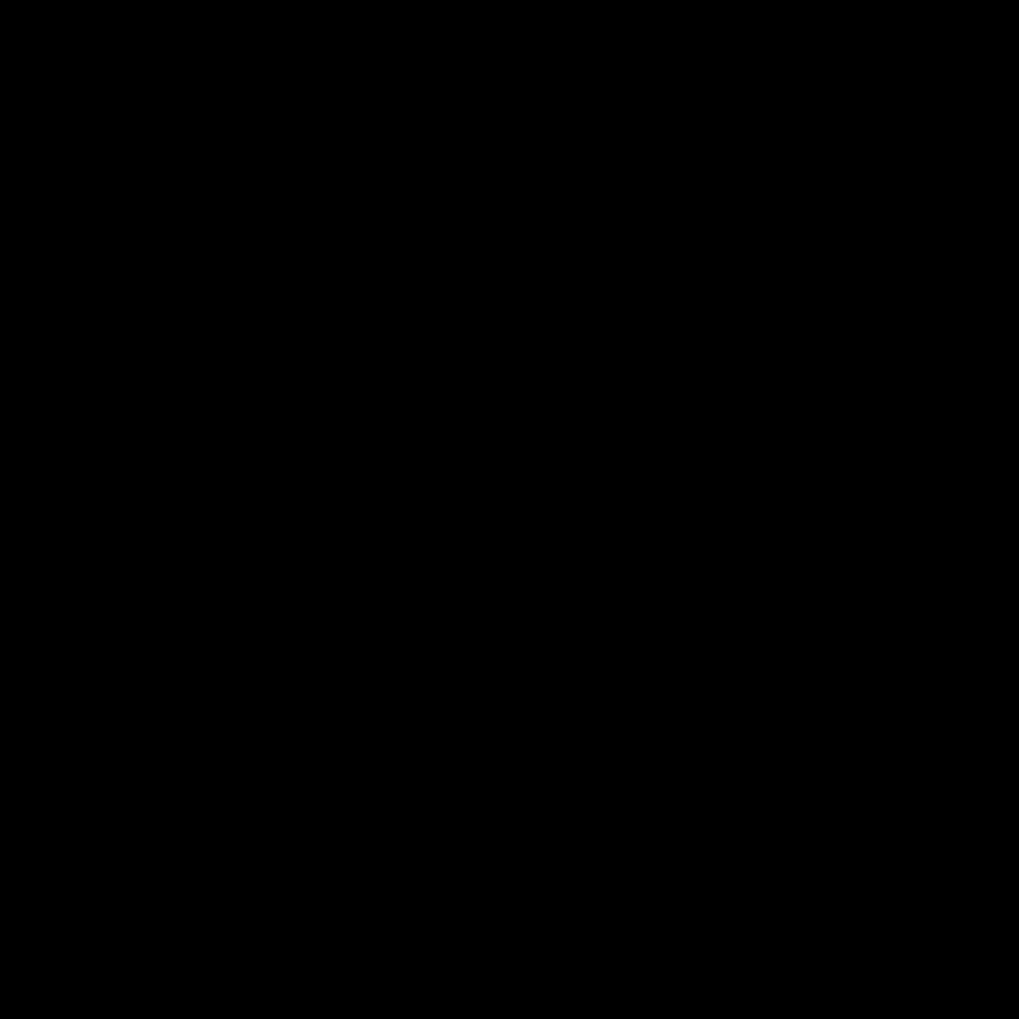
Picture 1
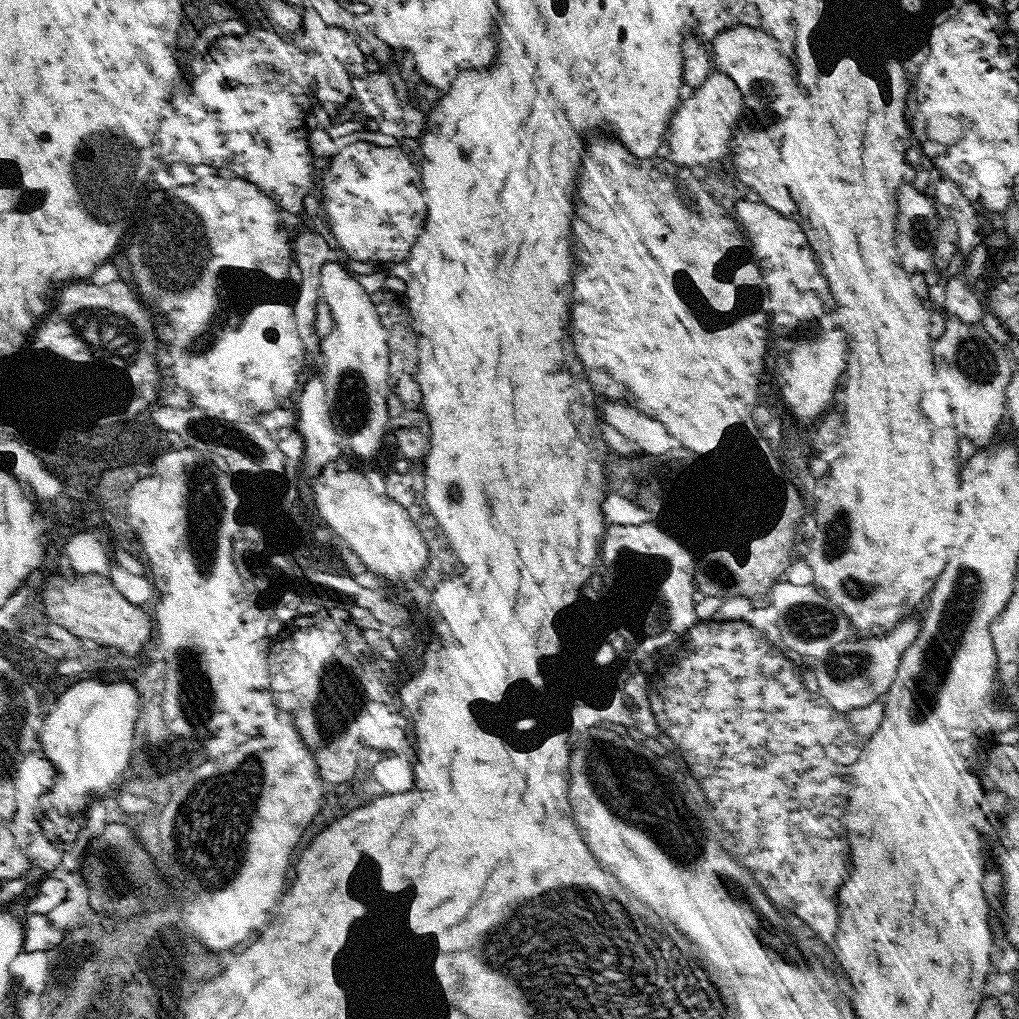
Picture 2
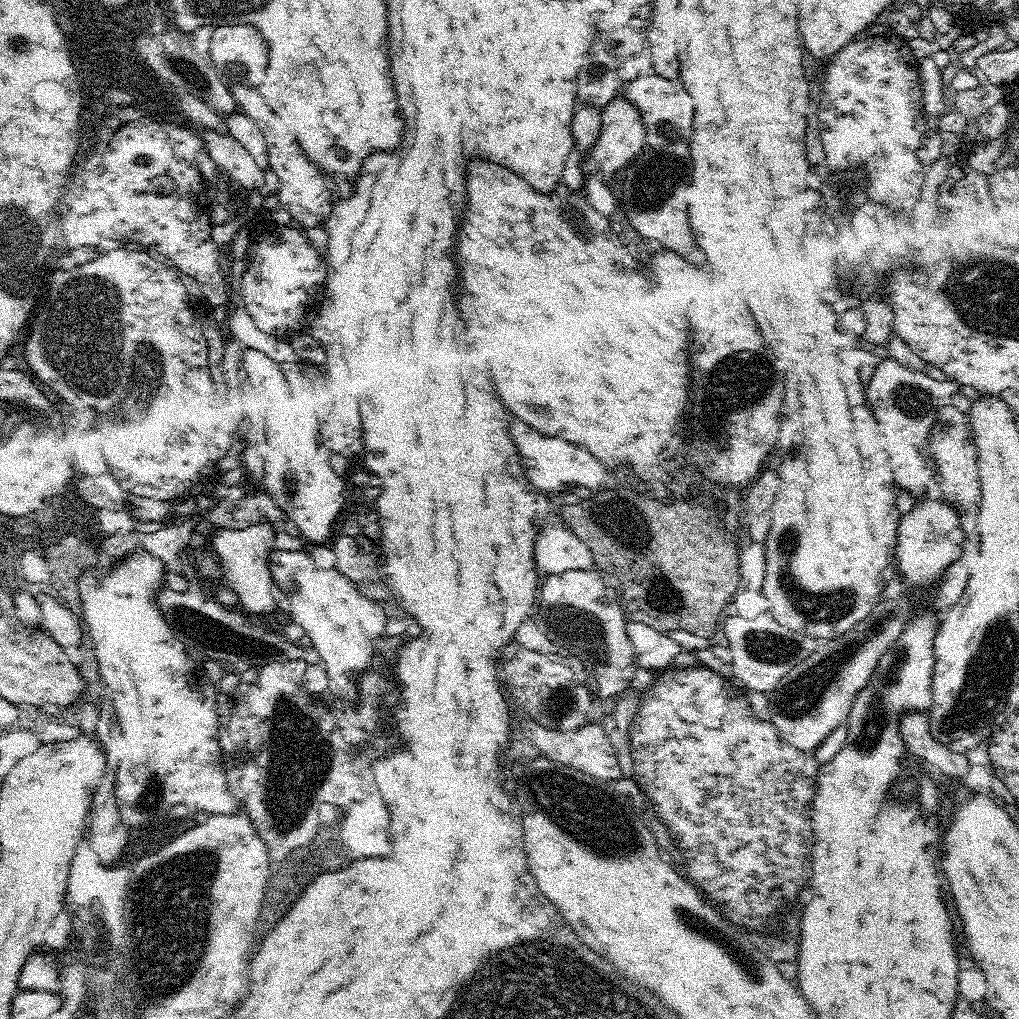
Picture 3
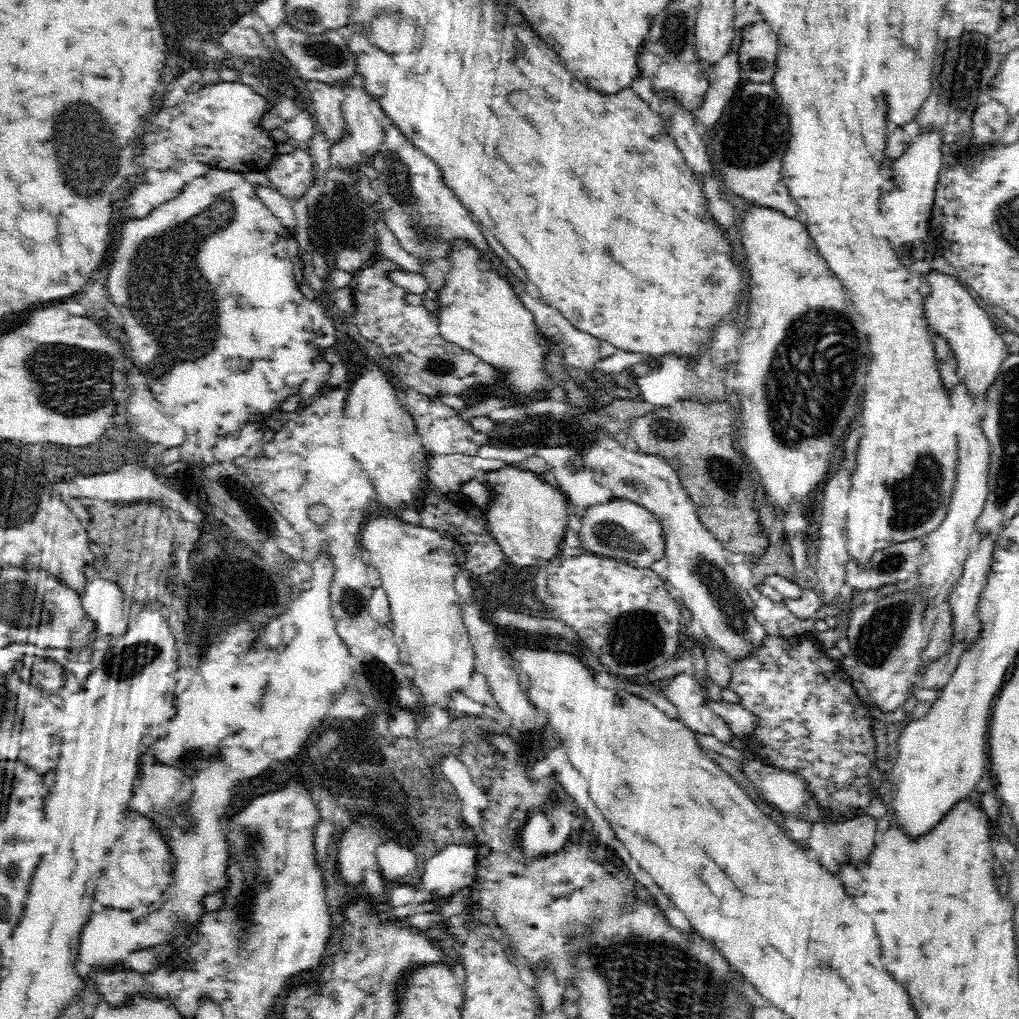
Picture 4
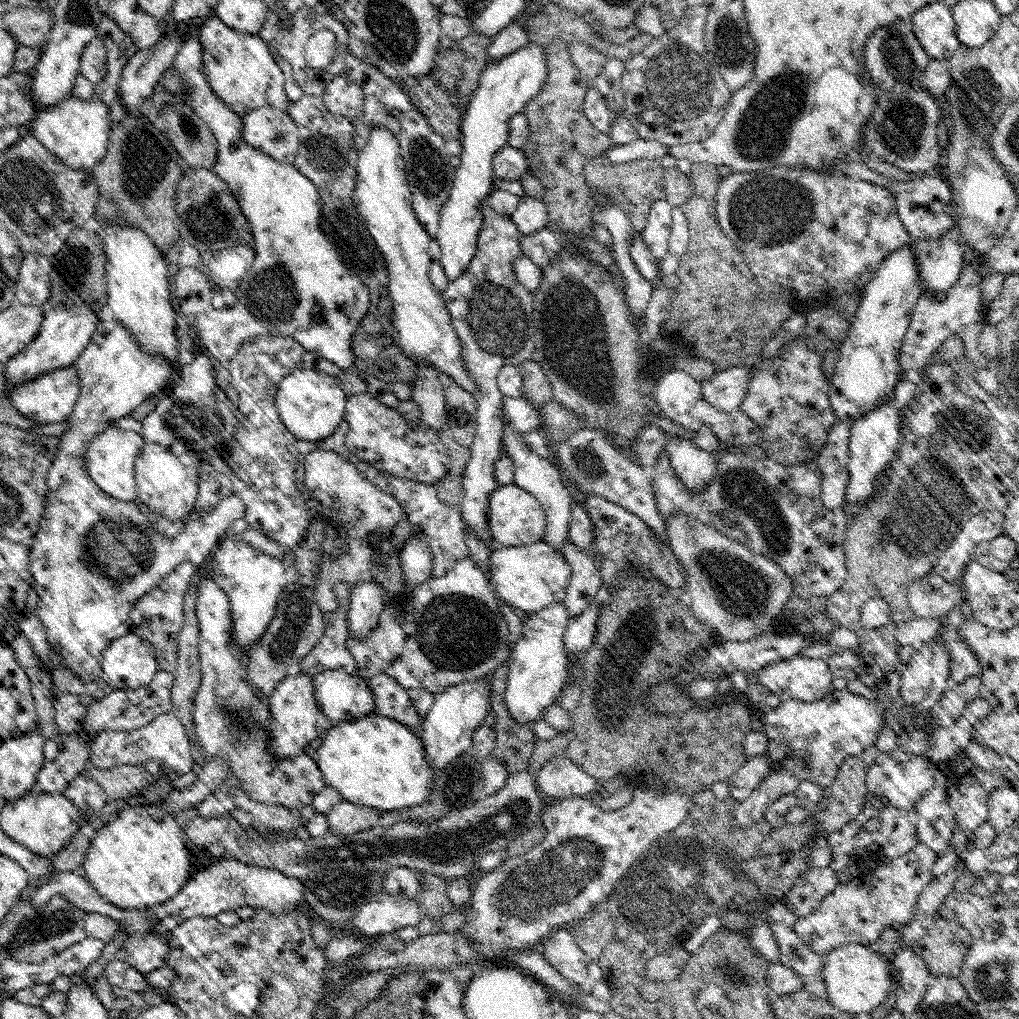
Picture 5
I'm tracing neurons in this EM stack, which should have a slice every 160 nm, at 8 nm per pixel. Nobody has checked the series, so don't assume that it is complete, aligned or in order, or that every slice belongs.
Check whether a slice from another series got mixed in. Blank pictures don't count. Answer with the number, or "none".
5

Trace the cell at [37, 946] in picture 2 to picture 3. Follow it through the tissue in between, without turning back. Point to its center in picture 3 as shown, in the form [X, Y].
[31, 1008]

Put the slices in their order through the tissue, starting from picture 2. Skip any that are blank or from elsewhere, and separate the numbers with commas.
2, 3, 4

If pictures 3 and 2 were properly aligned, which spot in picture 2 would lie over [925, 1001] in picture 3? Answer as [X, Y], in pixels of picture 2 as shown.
[936, 972]

